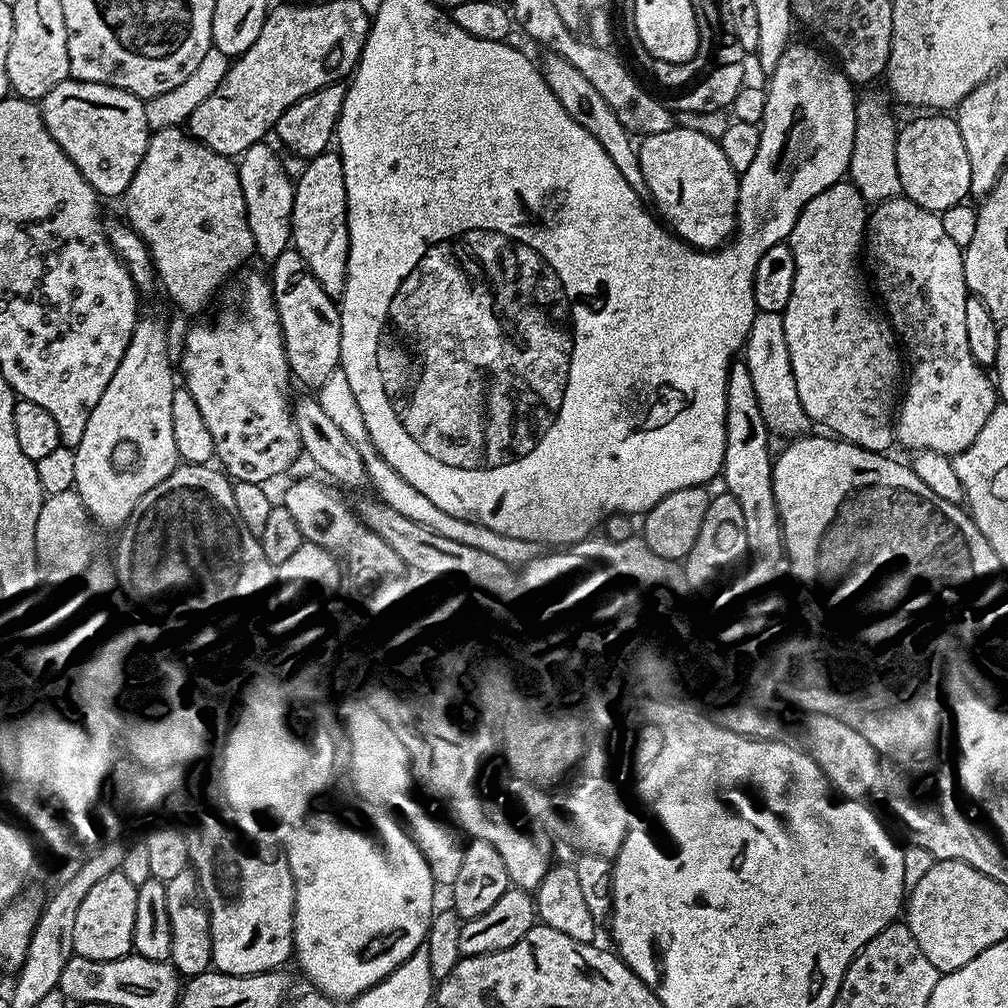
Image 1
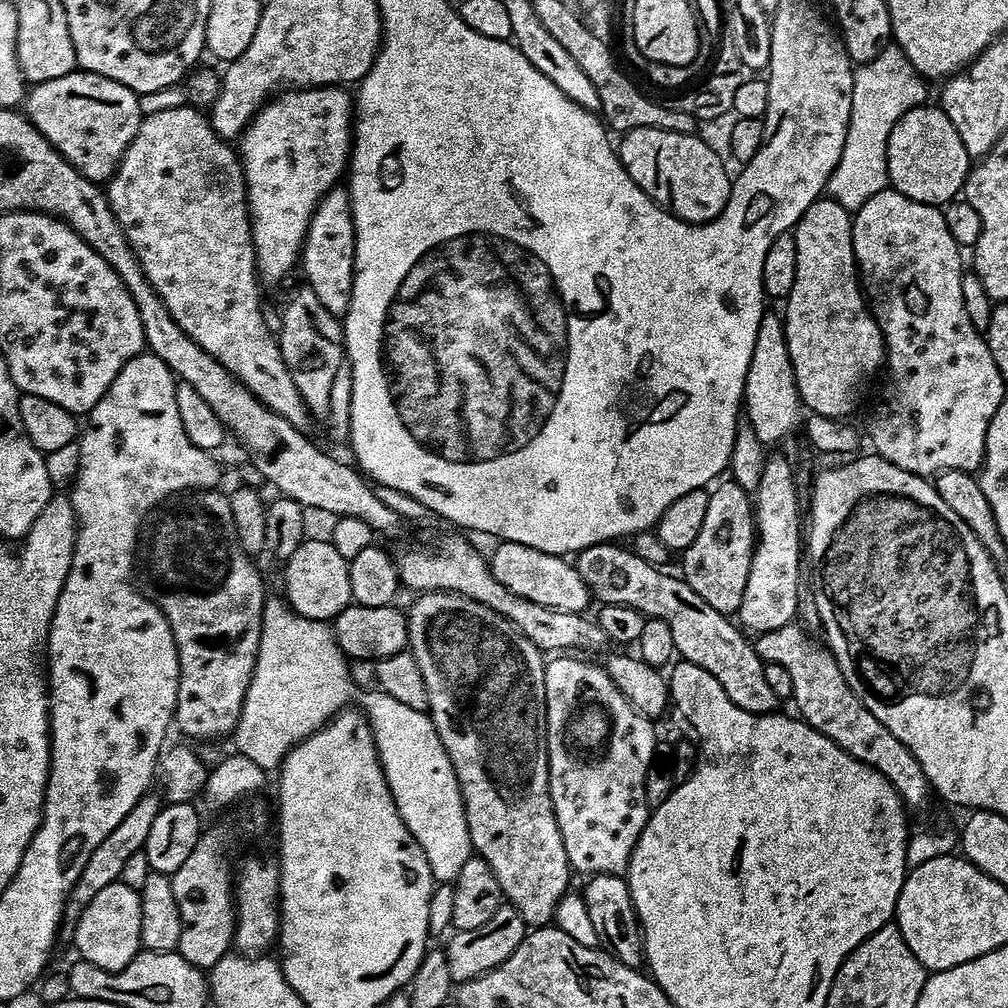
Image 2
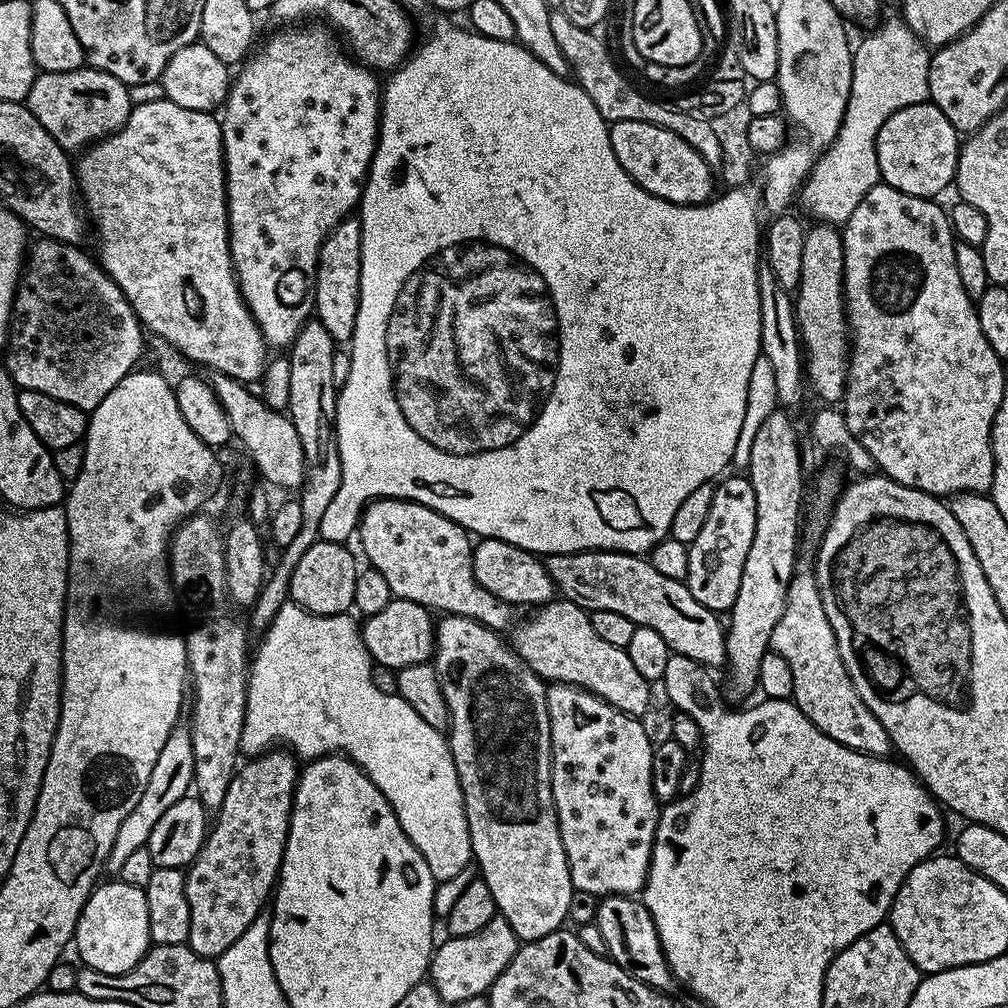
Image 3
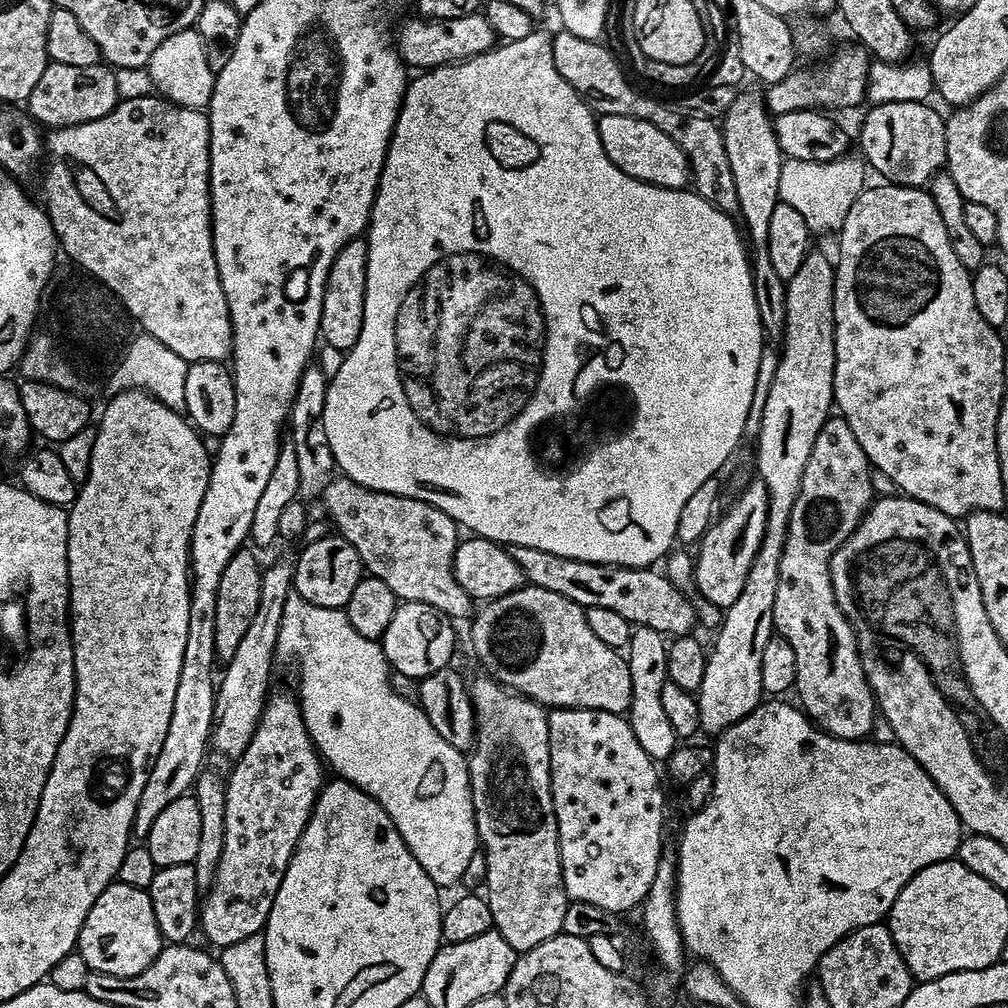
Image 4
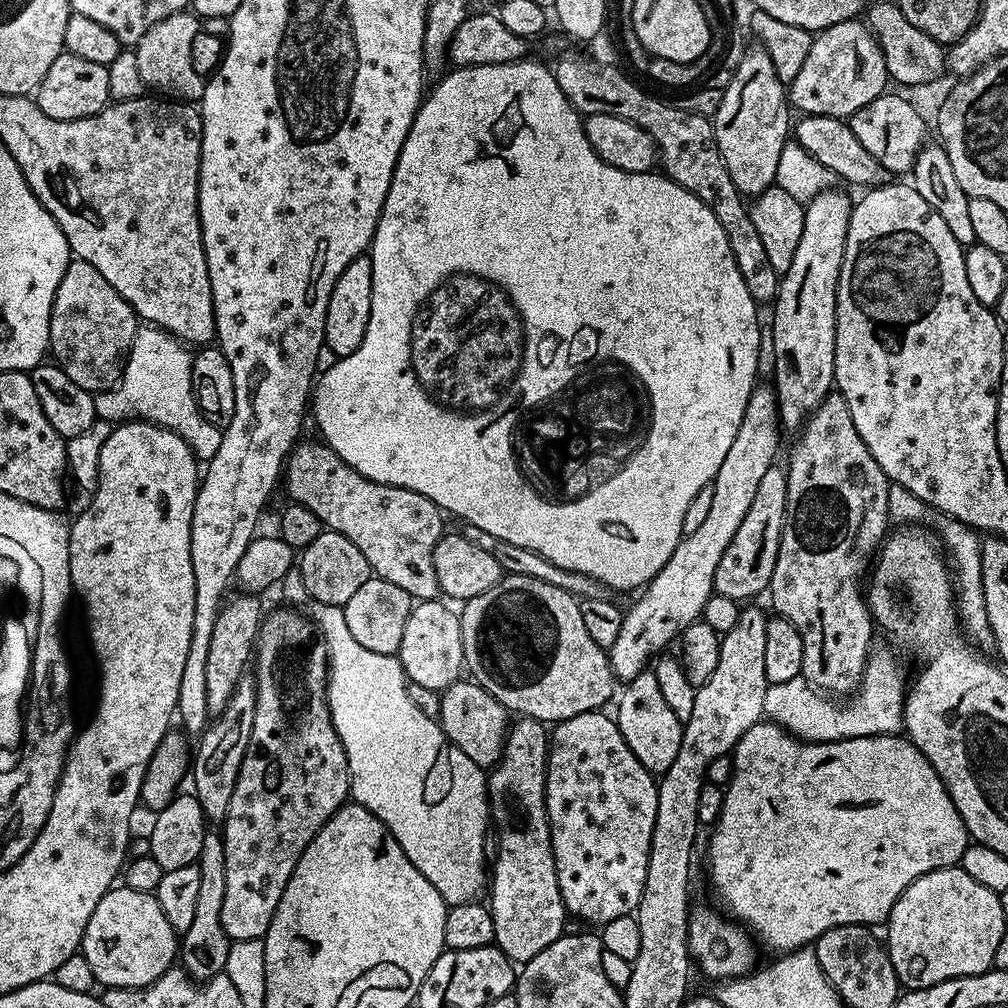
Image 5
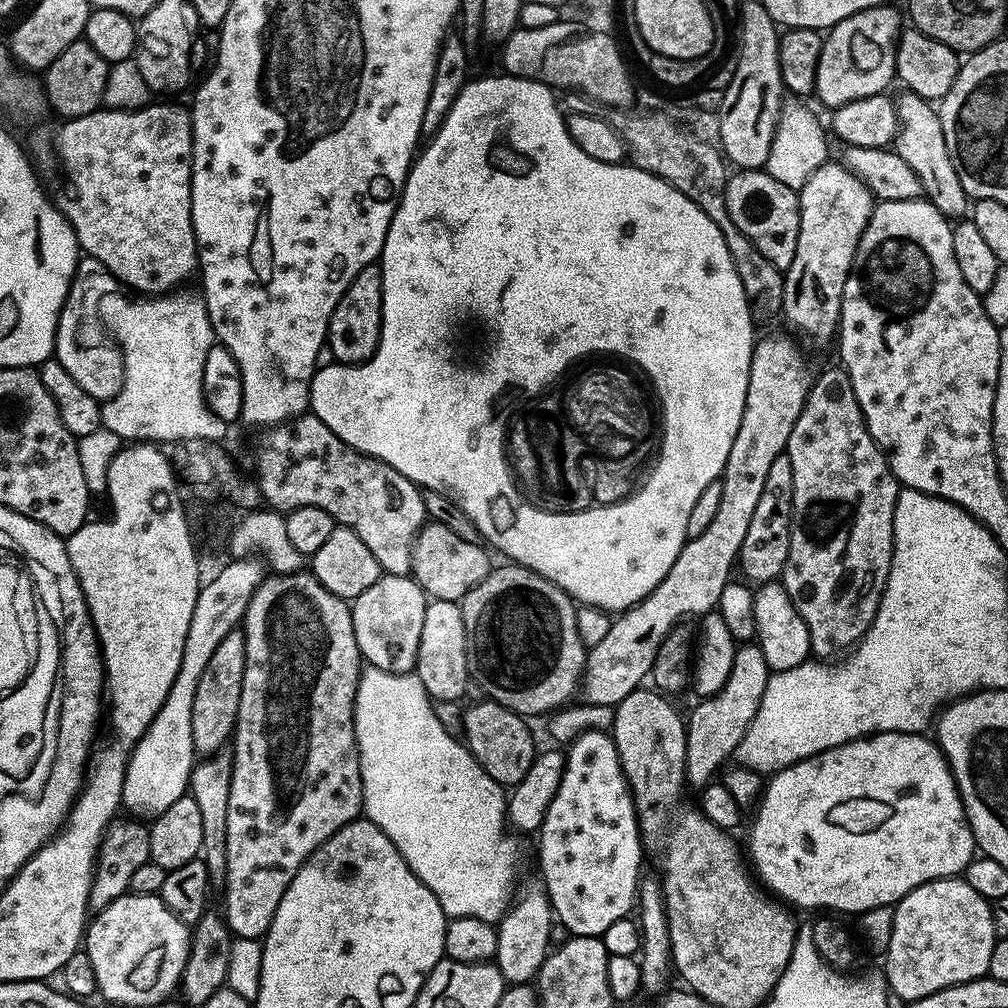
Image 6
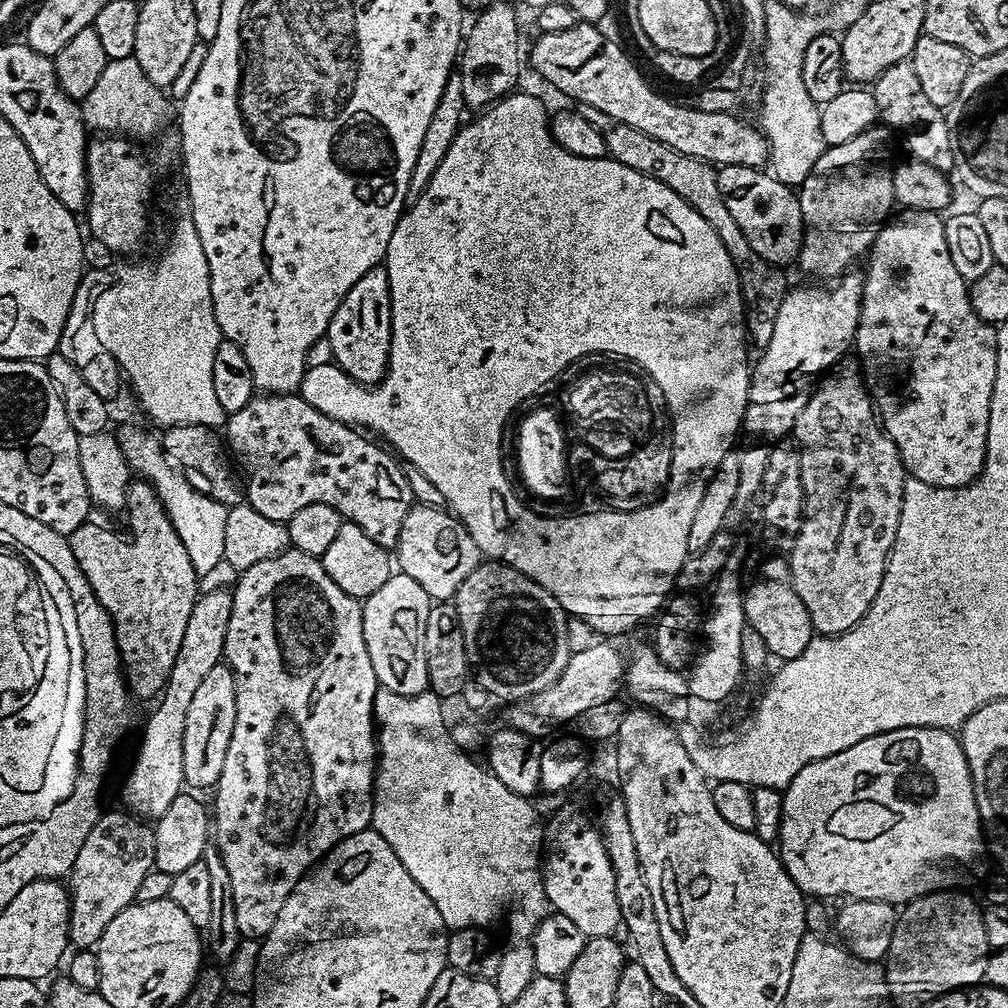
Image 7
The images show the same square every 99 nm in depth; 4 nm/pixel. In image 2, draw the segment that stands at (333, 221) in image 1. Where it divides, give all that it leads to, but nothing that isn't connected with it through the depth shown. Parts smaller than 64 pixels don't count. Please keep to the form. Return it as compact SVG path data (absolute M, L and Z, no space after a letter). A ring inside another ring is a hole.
M347 187L332 188L312 211L304 247L300 250L299 267L304 267L306 287L314 290L318 302L341 318L348 315L354 278L356 277L356 227L352 217L352 195Z

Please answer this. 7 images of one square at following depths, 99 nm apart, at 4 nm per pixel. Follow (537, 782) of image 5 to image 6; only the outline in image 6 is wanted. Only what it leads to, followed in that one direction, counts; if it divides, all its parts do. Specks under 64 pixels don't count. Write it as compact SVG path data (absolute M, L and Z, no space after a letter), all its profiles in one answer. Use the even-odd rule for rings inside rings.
M543 887L528 888L521 896L519 893L515 897L514 903L499 920L496 929L498 950L494 962L502 970L509 985L535 981L550 951L548 943L552 940L552 924L554 928L552 903L548 901L548 894Z

